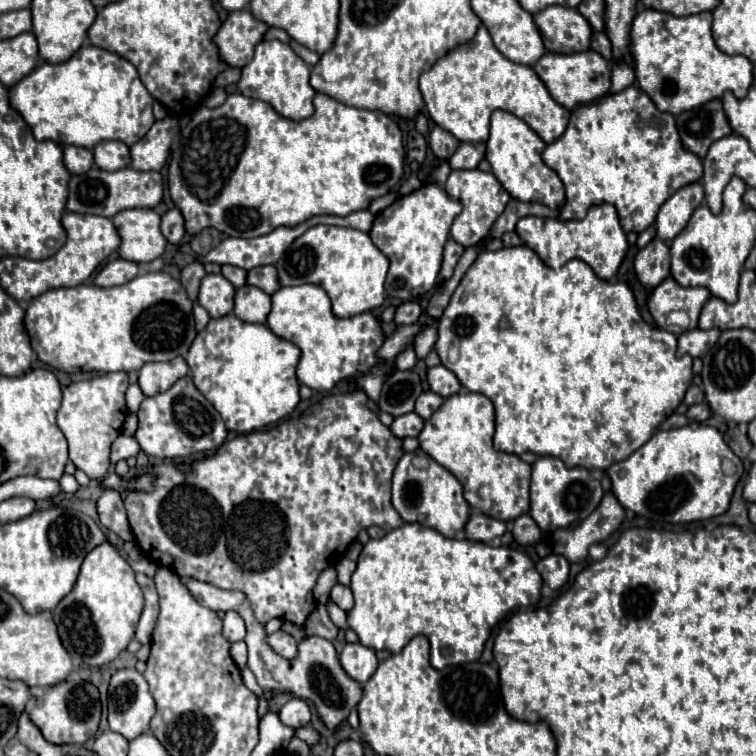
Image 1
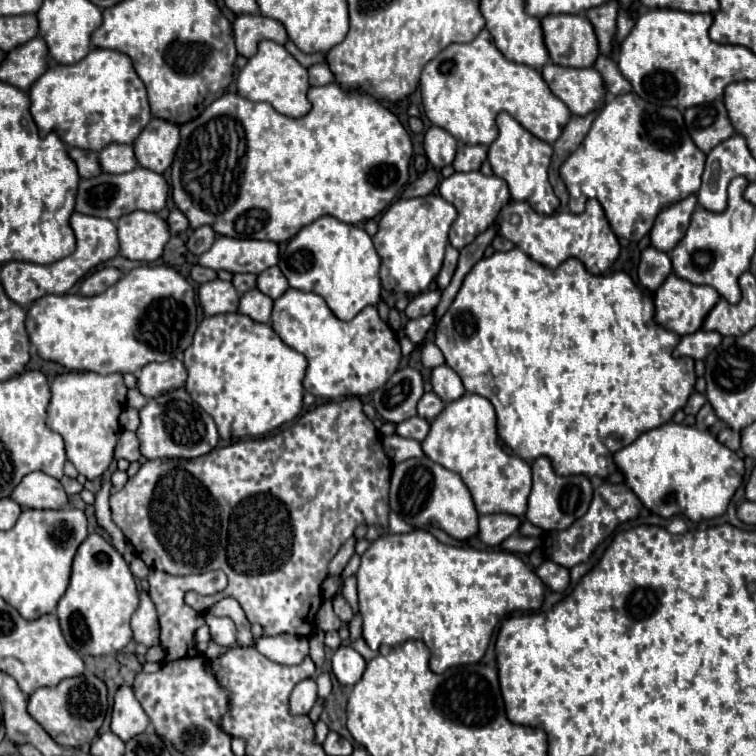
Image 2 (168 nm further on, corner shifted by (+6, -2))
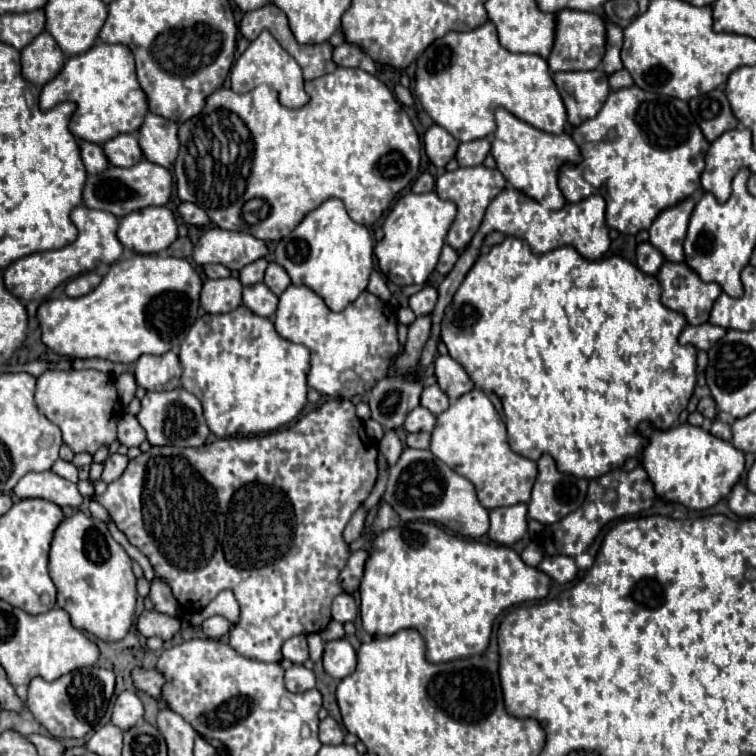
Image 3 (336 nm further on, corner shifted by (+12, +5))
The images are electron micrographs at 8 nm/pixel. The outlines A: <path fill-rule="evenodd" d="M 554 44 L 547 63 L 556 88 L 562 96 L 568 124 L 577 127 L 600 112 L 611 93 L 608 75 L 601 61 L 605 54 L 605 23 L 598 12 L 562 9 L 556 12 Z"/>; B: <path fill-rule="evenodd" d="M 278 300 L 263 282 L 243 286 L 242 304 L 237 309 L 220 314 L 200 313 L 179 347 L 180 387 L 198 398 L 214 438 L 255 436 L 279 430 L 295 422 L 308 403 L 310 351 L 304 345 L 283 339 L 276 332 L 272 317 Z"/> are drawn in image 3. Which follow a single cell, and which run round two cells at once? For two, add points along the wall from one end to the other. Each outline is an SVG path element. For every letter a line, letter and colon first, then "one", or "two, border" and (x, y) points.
A: two, border (601, 67), (577, 70), (553, 72)
B: two, border (242, 304), (259, 316), (271, 318)

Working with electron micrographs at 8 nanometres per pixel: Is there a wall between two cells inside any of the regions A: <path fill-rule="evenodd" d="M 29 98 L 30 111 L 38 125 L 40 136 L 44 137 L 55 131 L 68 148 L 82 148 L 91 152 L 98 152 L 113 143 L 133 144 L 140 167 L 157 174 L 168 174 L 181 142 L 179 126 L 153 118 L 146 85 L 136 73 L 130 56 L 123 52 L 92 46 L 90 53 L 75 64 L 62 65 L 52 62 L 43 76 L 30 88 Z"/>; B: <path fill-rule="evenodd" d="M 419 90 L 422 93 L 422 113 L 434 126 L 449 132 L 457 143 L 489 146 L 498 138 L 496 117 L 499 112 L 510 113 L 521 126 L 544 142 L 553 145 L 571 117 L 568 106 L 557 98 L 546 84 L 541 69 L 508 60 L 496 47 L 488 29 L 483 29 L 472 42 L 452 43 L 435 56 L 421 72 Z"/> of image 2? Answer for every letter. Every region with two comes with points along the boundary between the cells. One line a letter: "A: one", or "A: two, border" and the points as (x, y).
A: two, border (152, 116), (141, 130), (133, 143)
B: one

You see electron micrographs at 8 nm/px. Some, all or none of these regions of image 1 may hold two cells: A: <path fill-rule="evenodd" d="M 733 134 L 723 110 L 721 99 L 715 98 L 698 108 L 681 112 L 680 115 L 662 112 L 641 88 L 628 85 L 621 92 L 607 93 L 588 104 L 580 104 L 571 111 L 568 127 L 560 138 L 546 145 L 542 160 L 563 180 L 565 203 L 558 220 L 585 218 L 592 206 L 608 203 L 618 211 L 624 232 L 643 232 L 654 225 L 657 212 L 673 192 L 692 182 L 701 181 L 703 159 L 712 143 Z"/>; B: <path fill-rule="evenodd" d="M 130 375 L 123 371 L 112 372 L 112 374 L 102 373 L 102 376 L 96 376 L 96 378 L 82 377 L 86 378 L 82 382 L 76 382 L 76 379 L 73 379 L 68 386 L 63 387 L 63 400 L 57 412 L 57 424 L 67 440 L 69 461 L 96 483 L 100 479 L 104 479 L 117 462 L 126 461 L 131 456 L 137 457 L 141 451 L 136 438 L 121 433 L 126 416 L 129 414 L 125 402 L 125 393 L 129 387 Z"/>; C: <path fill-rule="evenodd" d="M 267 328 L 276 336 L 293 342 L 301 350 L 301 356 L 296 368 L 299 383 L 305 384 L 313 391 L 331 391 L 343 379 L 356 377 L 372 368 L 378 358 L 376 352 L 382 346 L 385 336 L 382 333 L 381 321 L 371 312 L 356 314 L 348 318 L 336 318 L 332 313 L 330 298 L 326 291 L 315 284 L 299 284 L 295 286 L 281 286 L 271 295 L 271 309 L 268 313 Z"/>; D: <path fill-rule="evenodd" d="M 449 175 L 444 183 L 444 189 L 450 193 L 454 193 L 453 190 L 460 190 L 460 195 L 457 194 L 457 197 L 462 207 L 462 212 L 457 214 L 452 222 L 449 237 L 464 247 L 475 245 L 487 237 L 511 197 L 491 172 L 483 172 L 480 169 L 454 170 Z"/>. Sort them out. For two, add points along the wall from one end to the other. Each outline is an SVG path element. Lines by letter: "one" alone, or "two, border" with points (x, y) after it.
A: two, border (675, 117), (675, 128), (681, 145), (702, 159)
B: two, border (121, 433), (110, 444), (109, 461), (112, 465)
C: one
D: one

